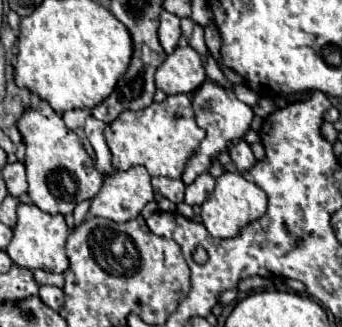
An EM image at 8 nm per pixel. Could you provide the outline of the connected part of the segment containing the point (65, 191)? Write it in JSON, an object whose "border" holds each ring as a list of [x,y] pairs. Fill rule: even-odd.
{"border":[[[41,100],[39,110],[27,108],[17,126],[27,146],[27,194],[37,208],[49,214],[67,216],[75,210],[79,202],[91,200],[99,192],[103,176],[97,172],[95,162],[85,152],[79,136],[63,124],[61,114],[57,114],[47,102]]]}

